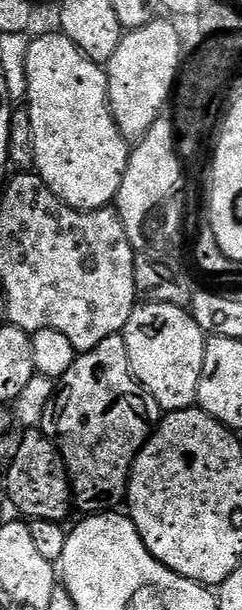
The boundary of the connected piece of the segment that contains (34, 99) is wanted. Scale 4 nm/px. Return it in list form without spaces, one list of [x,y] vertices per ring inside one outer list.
[[[61,31],[34,36],[26,59],[26,100],[30,103],[33,167],[42,181],[68,206],[91,212],[113,205],[129,164],[131,145],[120,134],[110,113],[110,80],[103,65],[90,60]]]

